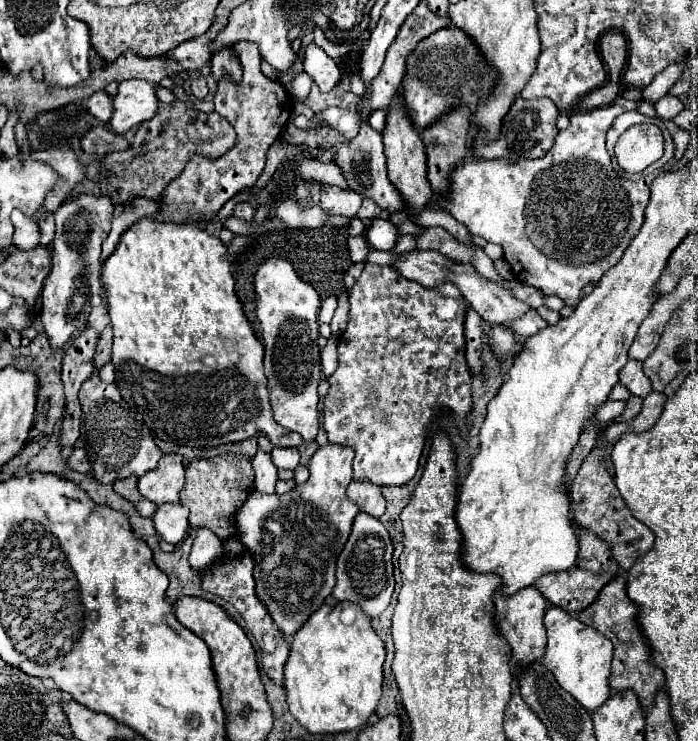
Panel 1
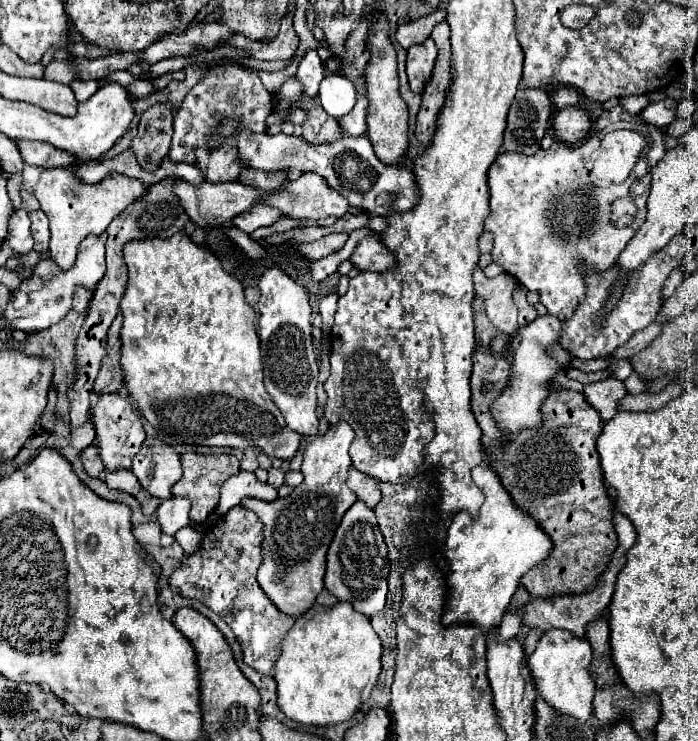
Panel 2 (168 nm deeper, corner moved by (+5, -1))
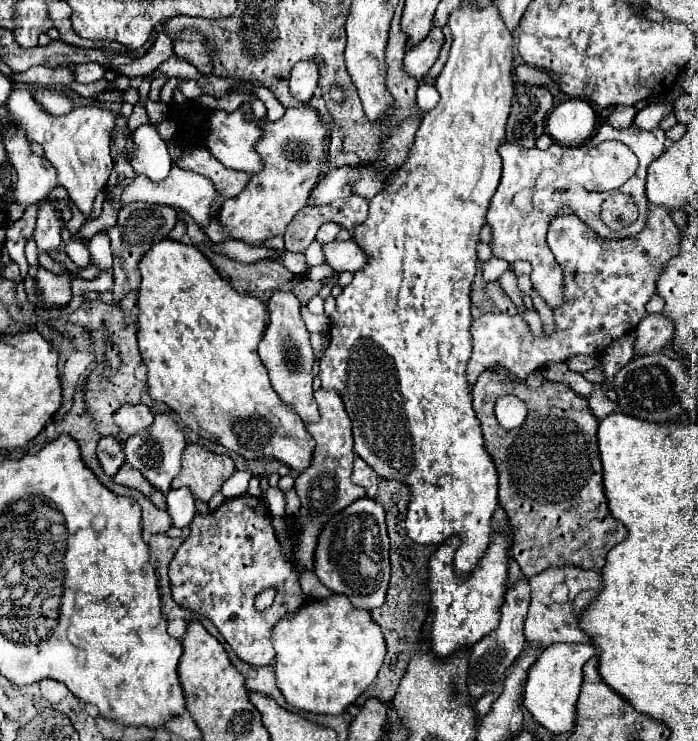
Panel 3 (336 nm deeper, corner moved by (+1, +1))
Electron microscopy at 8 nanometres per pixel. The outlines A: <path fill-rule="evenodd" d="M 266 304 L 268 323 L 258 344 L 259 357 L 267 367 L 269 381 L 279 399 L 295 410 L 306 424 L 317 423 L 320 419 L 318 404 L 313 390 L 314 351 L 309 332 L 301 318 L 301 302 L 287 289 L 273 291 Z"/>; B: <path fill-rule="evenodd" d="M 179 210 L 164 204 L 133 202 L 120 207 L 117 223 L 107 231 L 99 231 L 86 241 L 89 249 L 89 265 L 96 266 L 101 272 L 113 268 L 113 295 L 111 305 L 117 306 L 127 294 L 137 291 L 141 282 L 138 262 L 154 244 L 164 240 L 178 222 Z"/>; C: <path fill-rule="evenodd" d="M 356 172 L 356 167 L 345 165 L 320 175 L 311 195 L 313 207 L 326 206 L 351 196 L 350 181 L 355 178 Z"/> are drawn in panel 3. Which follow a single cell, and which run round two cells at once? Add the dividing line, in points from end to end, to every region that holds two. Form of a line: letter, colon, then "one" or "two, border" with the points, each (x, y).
A: one
B: two, border (107, 231), (110, 249), (112, 266)
C: one

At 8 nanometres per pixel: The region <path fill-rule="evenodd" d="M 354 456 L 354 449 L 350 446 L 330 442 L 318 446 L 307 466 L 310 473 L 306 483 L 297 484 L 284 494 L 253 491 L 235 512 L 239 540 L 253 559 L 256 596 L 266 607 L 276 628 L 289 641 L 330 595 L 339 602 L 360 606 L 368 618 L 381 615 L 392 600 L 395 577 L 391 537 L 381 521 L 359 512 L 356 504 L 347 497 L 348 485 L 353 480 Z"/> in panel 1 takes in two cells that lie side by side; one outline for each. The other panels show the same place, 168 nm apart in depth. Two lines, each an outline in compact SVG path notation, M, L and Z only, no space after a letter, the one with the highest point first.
M330 442L318 446L307 466L310 473L306 483L284 494L253 491L235 512L239 540L253 559L256 596L289 641L325 604L335 587L337 559L359 512L347 497L354 456L350 446Z
M358 512L358 515L354 518L354 524L344 549L342 549L337 559L335 571L336 584L331 595L339 602L350 602L360 606L368 618L381 615L389 606L393 597L392 594L395 591L394 565L392 565L393 545L390 538L386 527L382 525L381 521L367 513Z

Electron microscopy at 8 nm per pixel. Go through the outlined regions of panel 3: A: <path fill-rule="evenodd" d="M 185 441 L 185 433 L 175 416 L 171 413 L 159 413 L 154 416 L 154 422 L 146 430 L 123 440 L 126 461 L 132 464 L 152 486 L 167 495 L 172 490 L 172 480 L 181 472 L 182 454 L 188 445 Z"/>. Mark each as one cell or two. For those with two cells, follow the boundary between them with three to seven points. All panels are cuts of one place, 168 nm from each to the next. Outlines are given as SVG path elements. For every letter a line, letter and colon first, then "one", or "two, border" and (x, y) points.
A: one

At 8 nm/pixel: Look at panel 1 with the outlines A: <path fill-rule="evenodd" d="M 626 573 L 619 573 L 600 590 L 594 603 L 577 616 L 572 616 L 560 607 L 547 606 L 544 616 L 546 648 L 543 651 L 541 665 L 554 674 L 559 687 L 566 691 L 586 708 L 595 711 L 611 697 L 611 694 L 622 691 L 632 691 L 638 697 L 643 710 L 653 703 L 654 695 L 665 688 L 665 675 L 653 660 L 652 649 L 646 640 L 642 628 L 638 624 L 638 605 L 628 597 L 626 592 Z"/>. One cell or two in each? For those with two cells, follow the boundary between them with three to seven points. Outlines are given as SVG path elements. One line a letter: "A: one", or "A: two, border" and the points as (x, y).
A: two, border (577, 615), (585, 624), (599, 630), (612, 643), (613, 655), (608, 680), (611, 693)

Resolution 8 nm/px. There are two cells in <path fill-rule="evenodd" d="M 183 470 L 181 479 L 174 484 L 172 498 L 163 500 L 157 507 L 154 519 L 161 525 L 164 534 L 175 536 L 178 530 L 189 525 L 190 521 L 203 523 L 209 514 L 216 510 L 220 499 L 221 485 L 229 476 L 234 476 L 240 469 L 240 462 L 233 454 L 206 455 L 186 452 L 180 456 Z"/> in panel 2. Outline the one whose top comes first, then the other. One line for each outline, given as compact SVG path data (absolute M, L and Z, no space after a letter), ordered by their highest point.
M186 452L180 456L180 463L183 470L181 479L174 484L172 496L183 497L190 500L190 521L203 523L208 519L209 514L216 510L220 499L221 485L229 476L234 476L240 469L240 462L233 454L206 455L197 452Z
M172 496L159 503L154 519L161 525L164 534L175 536L178 530L190 524L190 509L190 500Z

